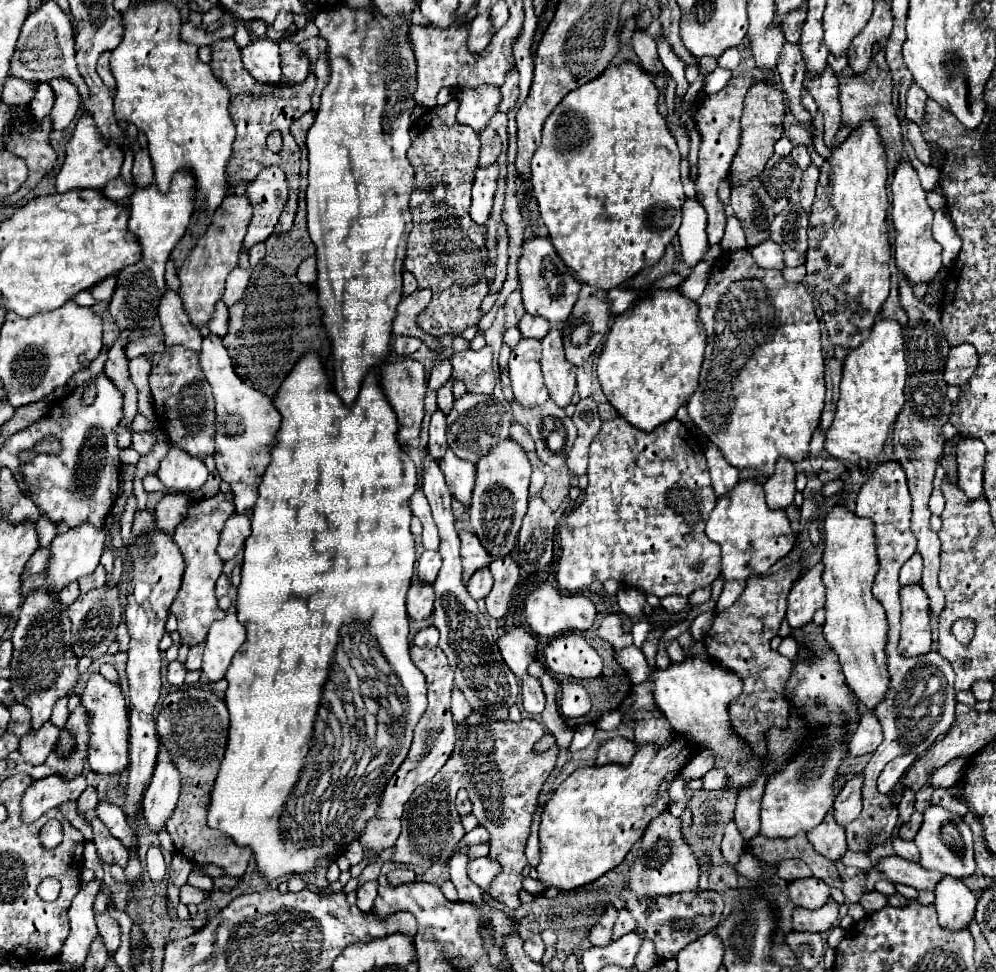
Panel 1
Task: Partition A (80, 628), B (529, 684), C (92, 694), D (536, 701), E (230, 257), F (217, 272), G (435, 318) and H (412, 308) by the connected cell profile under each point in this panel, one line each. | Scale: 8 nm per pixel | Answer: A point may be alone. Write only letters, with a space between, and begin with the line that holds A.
A
B D
C
E F
G
H

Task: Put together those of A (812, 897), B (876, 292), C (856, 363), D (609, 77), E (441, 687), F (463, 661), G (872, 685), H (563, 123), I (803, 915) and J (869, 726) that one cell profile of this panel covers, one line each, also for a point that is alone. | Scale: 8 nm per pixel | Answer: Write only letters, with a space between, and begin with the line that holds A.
A
B
C
D H
E
F
G
I
J

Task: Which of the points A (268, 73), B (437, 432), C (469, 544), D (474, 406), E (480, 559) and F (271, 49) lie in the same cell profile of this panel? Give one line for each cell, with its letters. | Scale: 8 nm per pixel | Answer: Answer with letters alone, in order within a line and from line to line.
A F
B
C E
D

